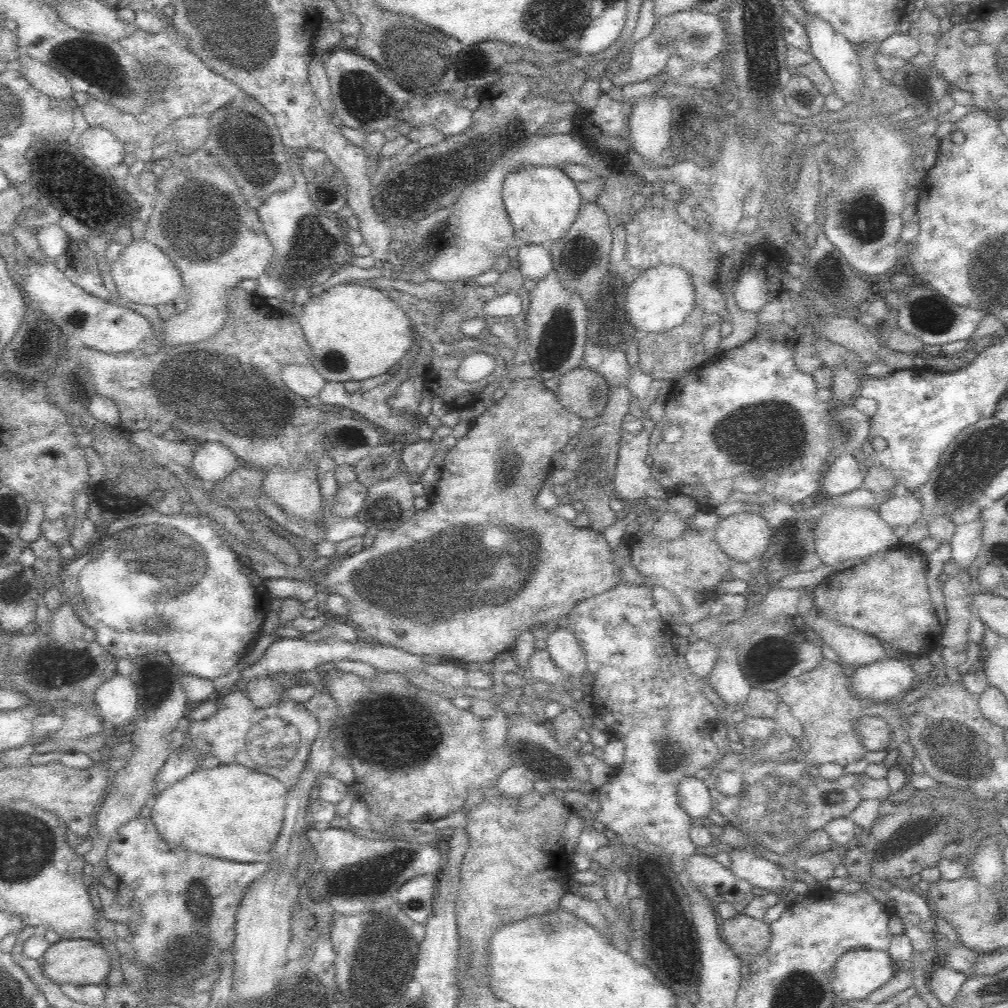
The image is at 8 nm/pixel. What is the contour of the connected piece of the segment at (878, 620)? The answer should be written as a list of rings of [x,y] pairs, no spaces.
[[[896,546],[872,554],[856,568],[836,572],[818,584],[812,594],[812,608],[826,620],[846,628],[862,630],[878,640],[898,648],[900,652],[924,658],[938,650],[944,634],[926,582],[928,560],[916,546]]]

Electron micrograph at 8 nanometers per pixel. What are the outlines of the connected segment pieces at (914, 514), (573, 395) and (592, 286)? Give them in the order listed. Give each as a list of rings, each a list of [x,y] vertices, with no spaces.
[[[898,492],[876,508],[882,520],[892,528],[894,526],[914,528],[914,524],[922,518],[922,500],[914,498],[912,494],[906,494],[906,496],[904,494],[906,492]]]
[[[578,366],[560,378],[556,398],[560,404],[580,418],[592,422],[604,412],[610,396],[610,384],[606,378],[590,368]]]
[[[582,202],[576,220],[572,222],[570,230],[564,234],[562,240],[552,244],[552,262],[556,274],[566,282],[566,286],[580,294],[580,298],[592,308],[592,302],[600,298],[600,282],[604,282],[608,268],[610,268],[610,254],[614,248],[608,214],[596,202]]]

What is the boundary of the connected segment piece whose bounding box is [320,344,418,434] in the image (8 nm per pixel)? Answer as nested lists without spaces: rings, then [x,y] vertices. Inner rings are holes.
[[[414,344],[414,346],[410,346],[410,350],[404,354],[404,358],[402,358],[402,362],[400,362],[398,374],[394,374],[392,378],[388,378],[384,384],[376,386],[374,390],[370,390],[370,392],[366,392],[366,394],[360,394],[360,392],[350,394],[350,392],[344,390],[342,382],[326,382],[326,384],[322,386],[320,400],[322,400],[322,404],[338,404],[338,406],[344,406],[344,412],[348,412],[348,414],[354,412],[354,414],[360,416],[362,420],[374,424],[378,430],[384,430],[384,428],[386,428],[386,432],[390,432],[390,434],[408,434],[408,432],[412,434],[412,432],[418,432],[418,430],[414,428],[410,416],[398,416],[398,414],[394,414],[394,412],[390,410],[390,406],[388,406],[388,400],[396,394],[398,386],[400,386],[404,380],[408,380],[408,370],[414,368],[416,358],[418,358],[418,346]]]

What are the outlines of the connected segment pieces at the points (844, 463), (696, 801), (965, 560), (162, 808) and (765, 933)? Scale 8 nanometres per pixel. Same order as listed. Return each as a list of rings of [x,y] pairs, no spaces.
[[[842,454],[834,460],[832,466],[824,472],[822,478],[822,490],[830,496],[844,496],[854,490],[860,490],[864,484],[864,470],[860,470],[860,464],[854,460],[852,454]]]
[[[684,778],[678,786],[678,804],[692,818],[712,818],[712,794],[710,788],[700,778]]]
[[[976,518],[970,524],[956,526],[956,532],[954,532],[954,538],[950,544],[952,544],[952,560],[960,564],[962,572],[968,572],[968,568],[976,560],[978,552],[984,550],[982,548],[982,522],[980,522],[980,518]]]
[[[220,764],[212,770],[196,770],[182,778],[182,782],[176,782],[174,786],[168,786],[162,794],[158,794],[156,806],[152,810],[152,820],[158,834],[174,848],[234,862],[260,862],[262,854],[268,854],[276,846],[274,842],[284,828],[286,802],[288,788],[284,788],[276,778],[268,776],[264,768],[262,772],[254,772],[240,764]]]
[[[740,912],[738,916],[722,924],[722,938],[726,944],[730,944],[738,958],[752,962],[768,948],[772,930],[770,924]]]

